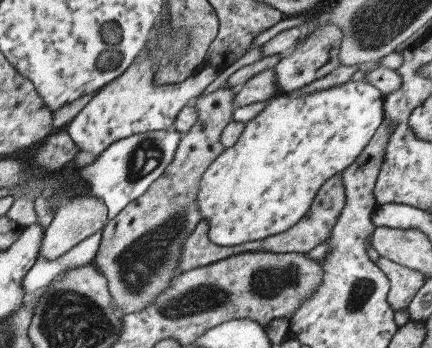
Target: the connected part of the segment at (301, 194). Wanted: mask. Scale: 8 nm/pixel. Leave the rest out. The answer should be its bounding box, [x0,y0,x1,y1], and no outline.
[196,79,384,247]

